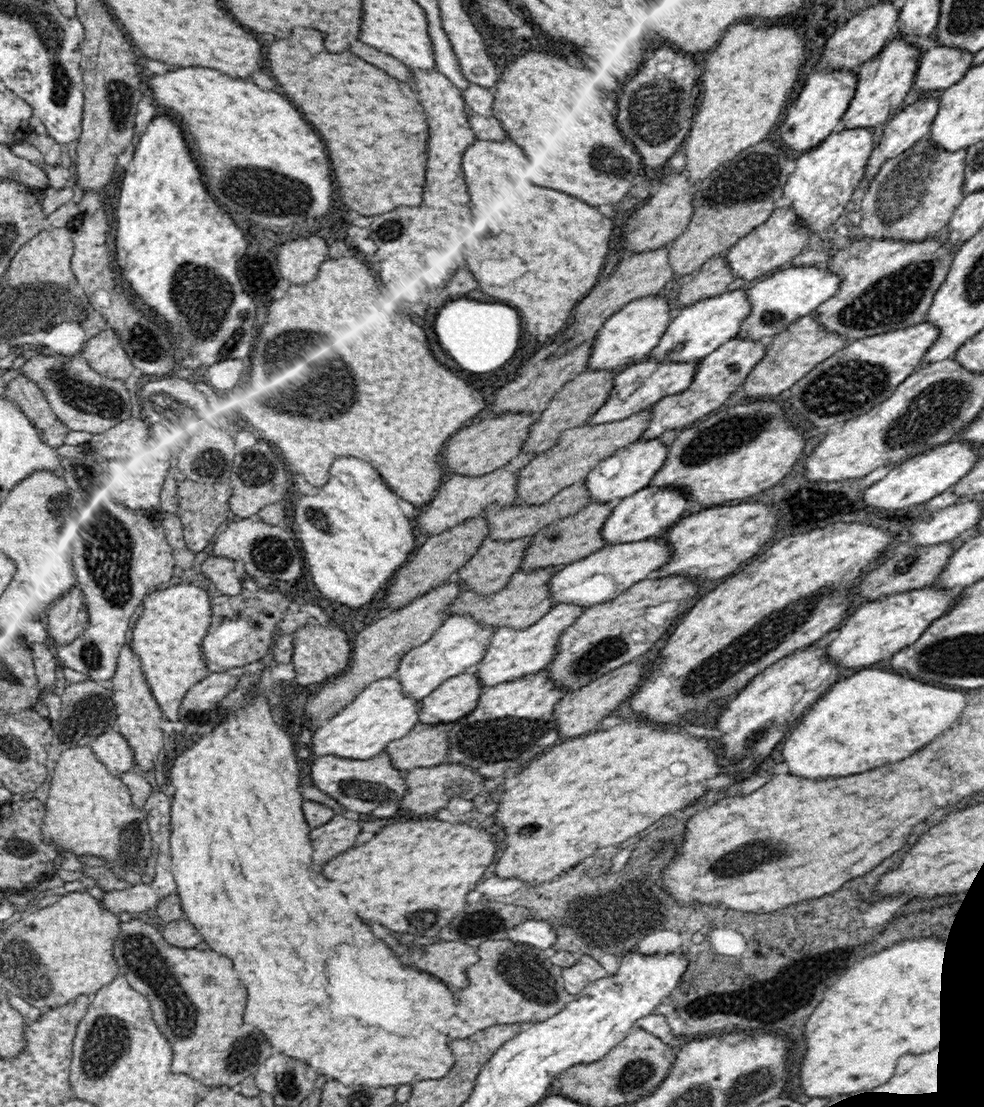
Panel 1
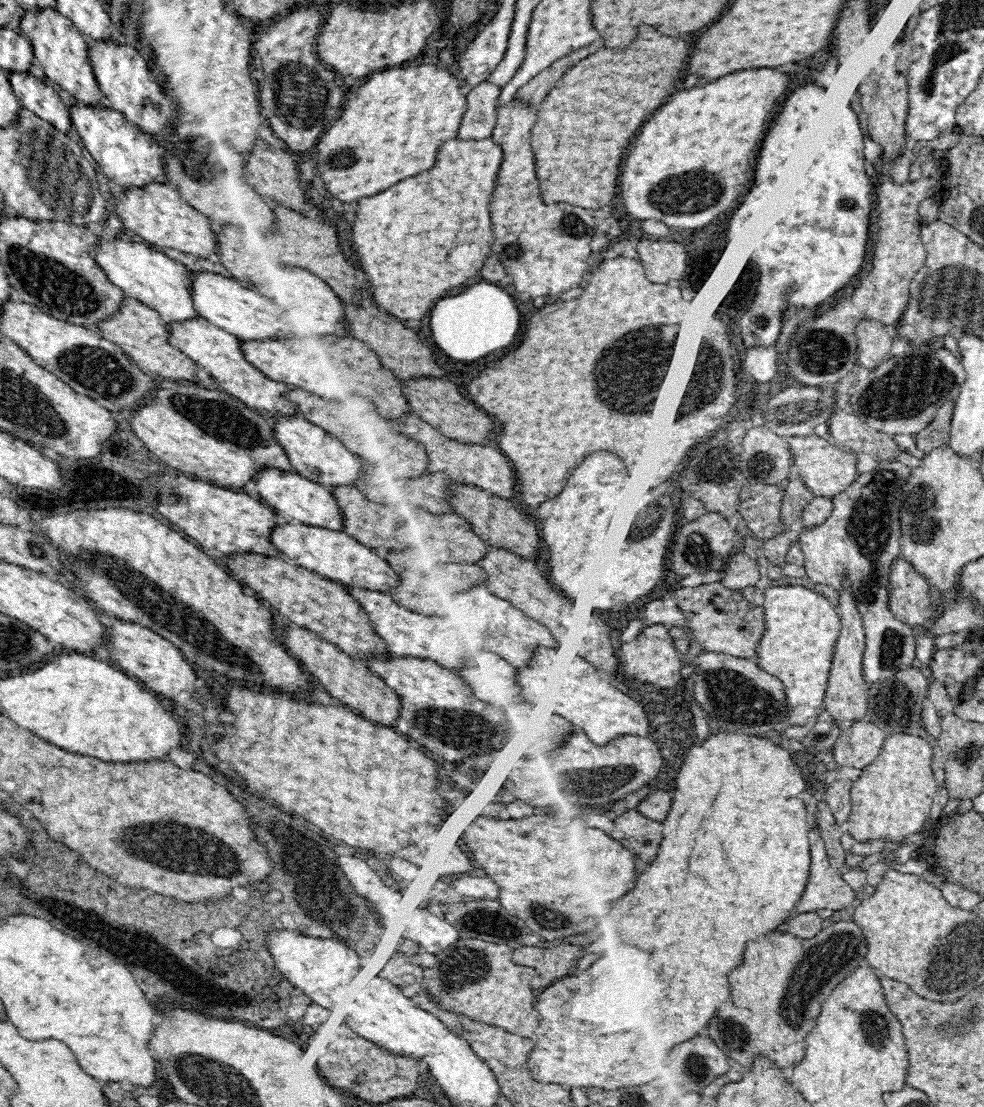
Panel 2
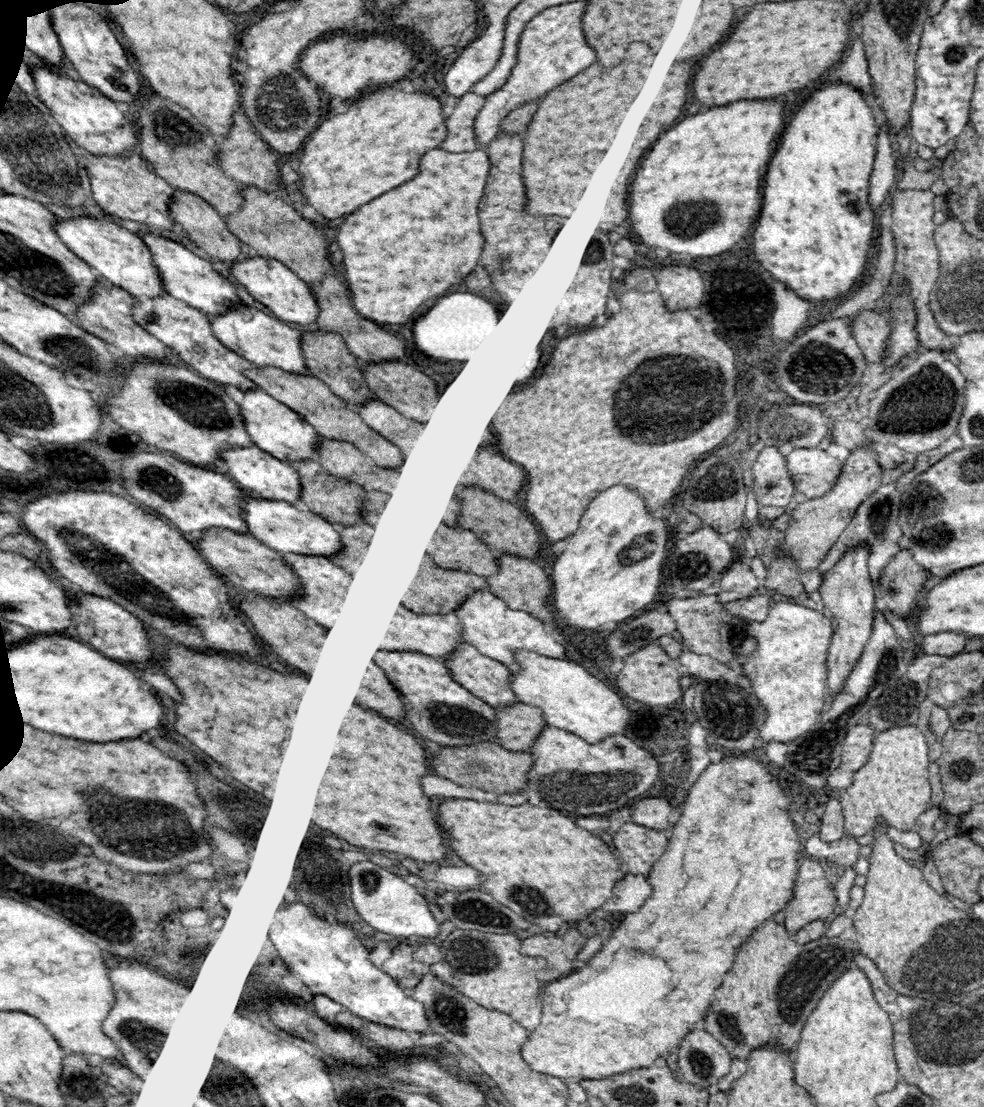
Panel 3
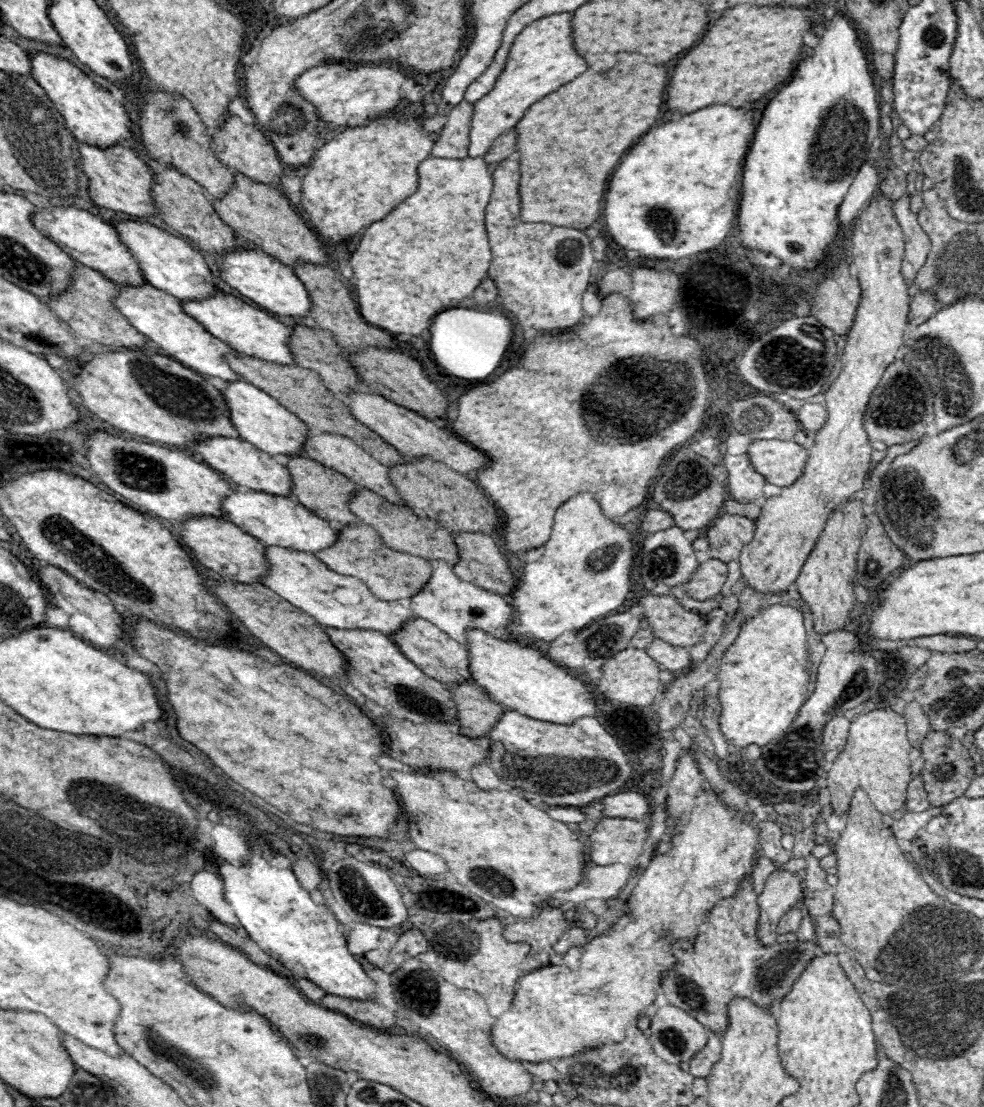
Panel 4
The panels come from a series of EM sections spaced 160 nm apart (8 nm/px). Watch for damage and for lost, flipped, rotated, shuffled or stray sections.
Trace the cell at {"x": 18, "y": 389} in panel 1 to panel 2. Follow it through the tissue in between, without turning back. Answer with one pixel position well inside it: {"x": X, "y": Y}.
{"x": 938, "y": 433}

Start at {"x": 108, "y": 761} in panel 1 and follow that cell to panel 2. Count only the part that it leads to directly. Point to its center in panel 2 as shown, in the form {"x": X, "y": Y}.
{"x": 859, "y": 744}

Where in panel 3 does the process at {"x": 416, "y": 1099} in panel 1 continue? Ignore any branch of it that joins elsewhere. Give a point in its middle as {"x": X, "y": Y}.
{"x": 493, "y": 1039}

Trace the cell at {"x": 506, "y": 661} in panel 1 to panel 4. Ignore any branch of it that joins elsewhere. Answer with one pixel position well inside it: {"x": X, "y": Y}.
{"x": 337, "y": 601}

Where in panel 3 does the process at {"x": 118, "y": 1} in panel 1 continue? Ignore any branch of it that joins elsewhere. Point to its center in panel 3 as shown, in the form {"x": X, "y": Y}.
{"x": 782, "y": 47}

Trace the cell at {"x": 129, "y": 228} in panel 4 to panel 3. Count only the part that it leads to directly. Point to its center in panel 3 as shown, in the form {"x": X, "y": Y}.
{"x": 183, "y": 275}

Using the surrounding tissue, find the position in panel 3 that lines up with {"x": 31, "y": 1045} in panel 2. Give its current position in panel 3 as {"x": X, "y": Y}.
{"x": 9, "y": 1028}

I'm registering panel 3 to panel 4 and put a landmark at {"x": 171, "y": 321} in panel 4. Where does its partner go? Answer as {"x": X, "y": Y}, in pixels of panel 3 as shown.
{"x": 162, "y": 317}

